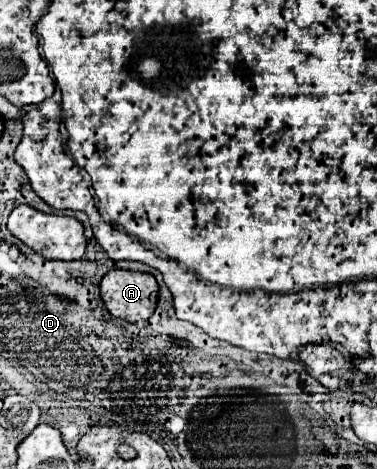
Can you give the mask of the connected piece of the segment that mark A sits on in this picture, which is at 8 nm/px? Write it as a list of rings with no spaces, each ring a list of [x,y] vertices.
[[[110,270],[100,290],[110,314],[128,322],[148,320],[158,302],[158,282],[146,272]]]

